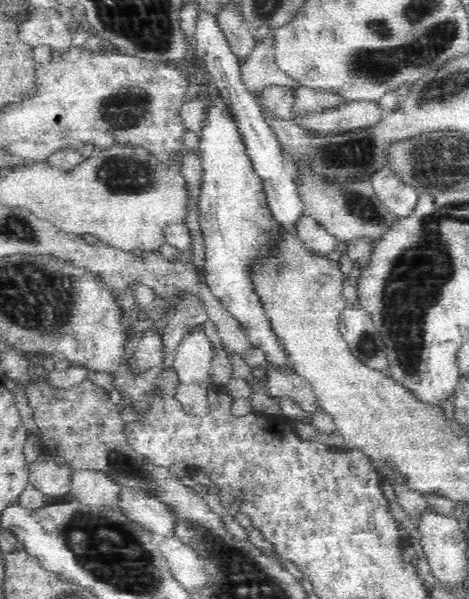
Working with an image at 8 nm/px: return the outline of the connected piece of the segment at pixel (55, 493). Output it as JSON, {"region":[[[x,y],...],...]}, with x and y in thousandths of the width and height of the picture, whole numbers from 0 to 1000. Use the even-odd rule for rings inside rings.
{"region":[[[72,770],[62,773],[62,808],[94,821],[102,831],[147,826],[154,783],[145,776],[107,770]]]}

